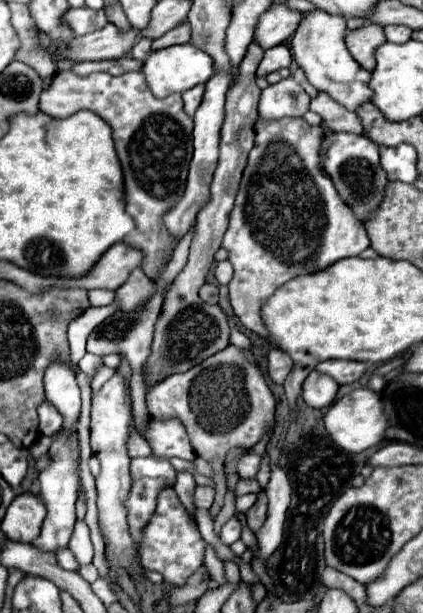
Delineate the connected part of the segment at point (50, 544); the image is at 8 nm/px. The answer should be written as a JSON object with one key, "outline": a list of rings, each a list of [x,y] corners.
{"outline":[[[74,435],[70,439],[58,437],[52,447],[50,447],[50,455],[52,455],[52,463],[48,469],[44,469],[40,473],[40,485],[42,485],[42,501],[48,509],[46,519],[42,523],[42,531],[38,535],[38,539],[32,543],[32,547],[38,547],[38,551],[50,551],[56,553],[62,547],[68,547],[68,541],[72,537],[74,531],[74,523],[76,523],[76,461],[78,461],[78,439],[74,439]]]}

